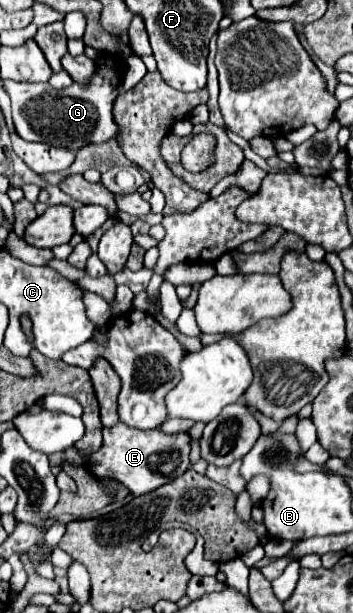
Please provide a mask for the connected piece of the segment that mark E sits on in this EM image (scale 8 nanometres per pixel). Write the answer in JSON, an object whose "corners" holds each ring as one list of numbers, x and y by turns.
{"corners":[[125,424,103,428,103,446,91,454,91,470,99,478,117,478,131,494,147,494,189,468,189,432,163,434,161,430,137,430]]}

